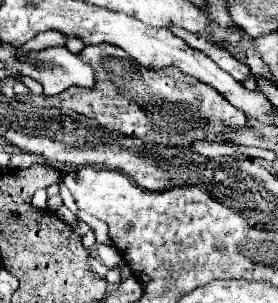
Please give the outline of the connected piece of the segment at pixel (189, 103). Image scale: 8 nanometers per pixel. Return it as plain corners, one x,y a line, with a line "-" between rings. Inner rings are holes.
111,43
87,45
79,55
97,71
97,83
93,89
73,87
49,99
41,95
17,99
33,107
71,107
85,117
93,117
99,125
111,131
183,149
189,149
193,141
203,139
225,143
221,137
225,127
249,125
245,113
237,111
237,107
233,107
219,91
189,75
181,75
177,67
141,67
141,63
129,59
125,51

